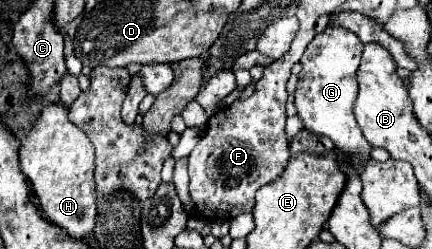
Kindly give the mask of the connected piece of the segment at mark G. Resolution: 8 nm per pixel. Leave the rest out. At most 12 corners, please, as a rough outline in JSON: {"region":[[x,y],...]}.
{"region":[[327,27],[307,45],[295,107],[357,173],[371,145],[357,127],[361,39]]}

